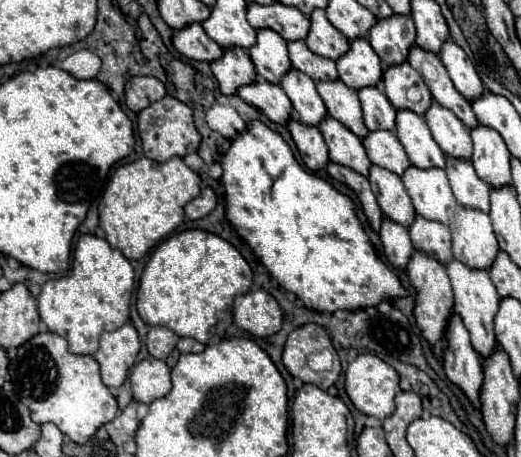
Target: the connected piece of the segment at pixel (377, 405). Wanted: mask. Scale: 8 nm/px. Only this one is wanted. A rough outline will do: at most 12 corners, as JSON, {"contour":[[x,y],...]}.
{"contour":[[373,354],[345,372],[353,406],[379,420],[395,412],[399,374]]}

